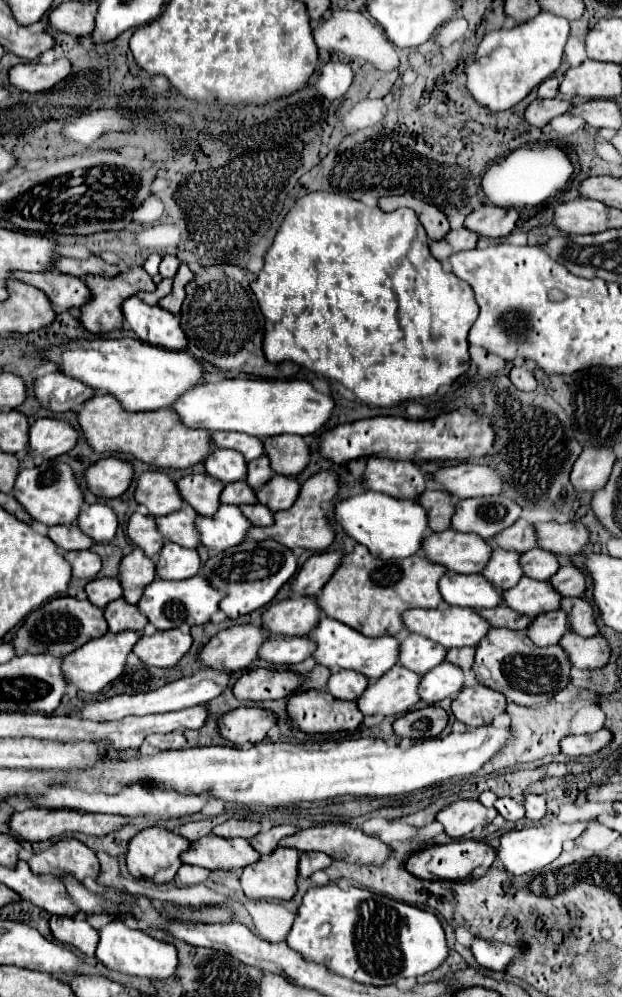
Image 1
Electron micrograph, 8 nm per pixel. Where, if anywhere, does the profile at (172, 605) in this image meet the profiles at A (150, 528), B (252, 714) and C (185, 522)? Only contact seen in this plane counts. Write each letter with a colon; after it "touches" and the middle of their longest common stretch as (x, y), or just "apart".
A: apart
B: apart
C: apart

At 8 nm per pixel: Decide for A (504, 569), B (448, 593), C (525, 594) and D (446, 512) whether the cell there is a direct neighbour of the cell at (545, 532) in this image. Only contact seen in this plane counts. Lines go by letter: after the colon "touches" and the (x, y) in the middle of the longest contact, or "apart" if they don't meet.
A: apart
B: apart
C: apart
D: apart

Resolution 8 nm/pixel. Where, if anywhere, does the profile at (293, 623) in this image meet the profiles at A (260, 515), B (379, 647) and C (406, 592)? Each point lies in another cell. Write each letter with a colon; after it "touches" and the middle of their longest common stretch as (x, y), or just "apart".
A: apart
B: touches (315, 625)
C: touches (318, 606)

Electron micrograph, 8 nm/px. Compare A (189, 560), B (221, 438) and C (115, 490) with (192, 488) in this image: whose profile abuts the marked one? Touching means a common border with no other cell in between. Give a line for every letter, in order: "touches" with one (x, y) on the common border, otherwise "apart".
A: apart
B: apart
C: apart

